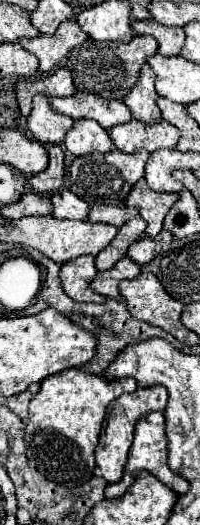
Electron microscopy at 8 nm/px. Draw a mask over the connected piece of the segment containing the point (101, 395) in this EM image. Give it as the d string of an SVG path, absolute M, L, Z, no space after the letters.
M79 368L63 370L41 382L41 390L29 404L29 422L25 428L25 446L29 462L49 480L61 486L81 486L93 478L93 450L105 422L107 406L123 392L137 388L131 378L107 380L87 374Z

